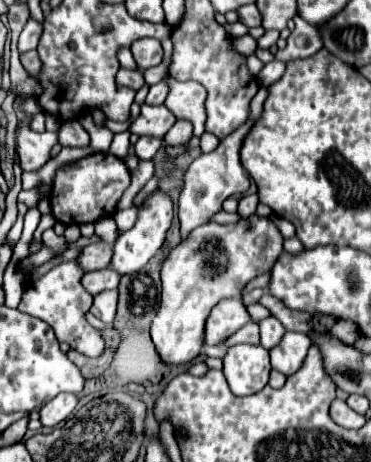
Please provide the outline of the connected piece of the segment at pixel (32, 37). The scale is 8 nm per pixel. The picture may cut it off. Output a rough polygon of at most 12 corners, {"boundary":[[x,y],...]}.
{"boundary":[[28,20],[18,39],[19,53],[36,49],[42,28]]}

